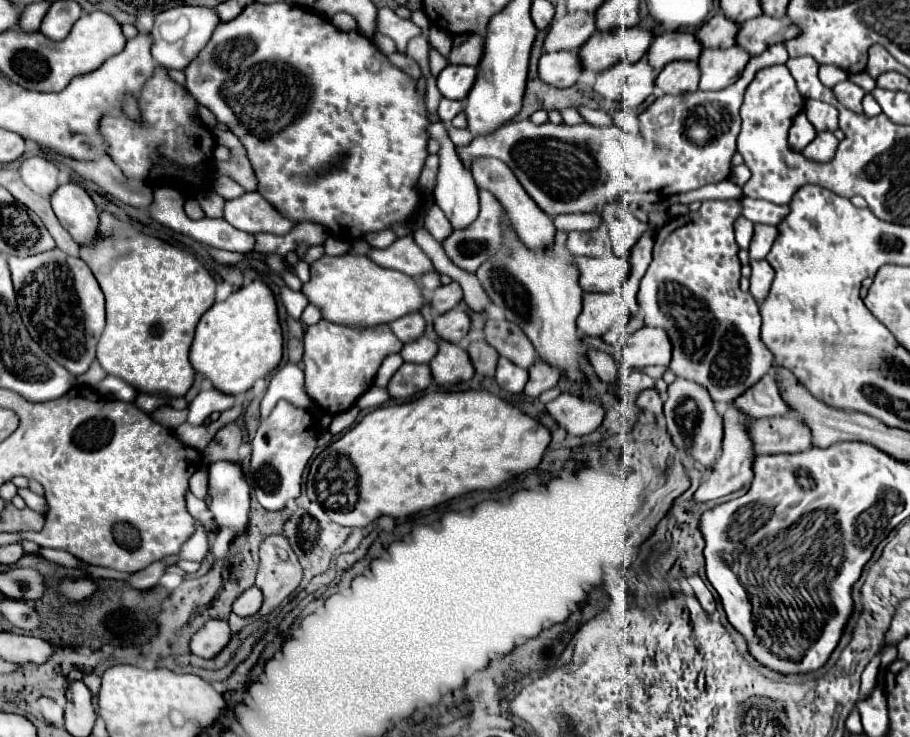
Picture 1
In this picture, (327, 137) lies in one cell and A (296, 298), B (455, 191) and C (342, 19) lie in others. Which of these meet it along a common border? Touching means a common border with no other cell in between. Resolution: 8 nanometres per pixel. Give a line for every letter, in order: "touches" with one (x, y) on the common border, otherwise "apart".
A: apart
B: touches (426, 131)
C: touches (341, 31)

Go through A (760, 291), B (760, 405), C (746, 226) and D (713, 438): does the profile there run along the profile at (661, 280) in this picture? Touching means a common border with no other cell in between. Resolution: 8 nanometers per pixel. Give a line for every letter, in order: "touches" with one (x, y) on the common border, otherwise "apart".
A: touches (753, 297)
B: touches (753, 384)
C: touches (734, 232)
D: touches (703, 386)

